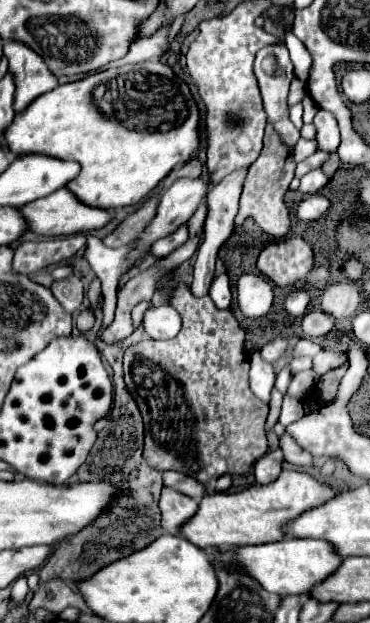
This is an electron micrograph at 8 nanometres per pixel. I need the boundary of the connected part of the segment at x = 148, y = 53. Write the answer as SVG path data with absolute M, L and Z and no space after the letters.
M163 25L163 29L157 29L153 35L137 39L131 45L129 53L123 59L111 63L111 67L143 63L143 61L159 61L167 53L167 45L169 45L169 25Z

